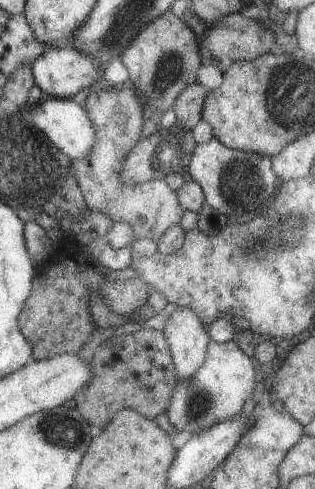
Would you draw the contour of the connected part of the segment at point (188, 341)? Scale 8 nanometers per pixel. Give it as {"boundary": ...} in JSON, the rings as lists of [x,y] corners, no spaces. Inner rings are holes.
{"boundary":[[[170,307],[163,332],[176,370],[177,383],[184,383],[203,364],[210,341],[208,327],[191,307]]]}

